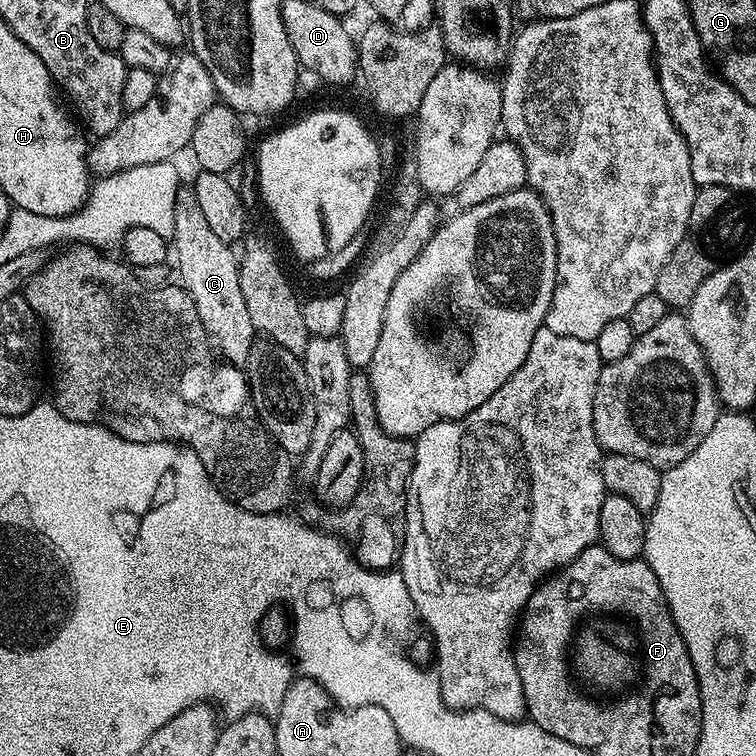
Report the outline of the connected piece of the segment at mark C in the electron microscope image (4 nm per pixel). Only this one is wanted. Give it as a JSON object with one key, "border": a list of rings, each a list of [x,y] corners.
{"border":[[[184,186],[181,187],[180,191],[176,193],[176,213],[174,214],[174,260],[176,256],[176,268],[180,271],[179,283],[188,291],[190,298],[194,302],[194,306],[198,310],[198,318],[202,318],[202,326],[208,331],[208,339],[214,345],[215,351],[220,352],[225,361],[229,364],[234,364],[237,366],[247,365],[248,359],[250,358],[250,350],[252,349],[252,344],[256,339],[258,339],[258,333],[254,322],[250,318],[250,314],[246,310],[246,298],[242,296],[242,282],[240,281],[240,261],[238,259],[237,253],[232,253],[233,249],[226,242],[222,242],[222,238],[218,238],[218,234],[214,234],[214,230],[210,230],[210,225],[207,224],[206,218],[202,215],[202,210],[198,210],[198,198],[192,192],[191,187]]]}

